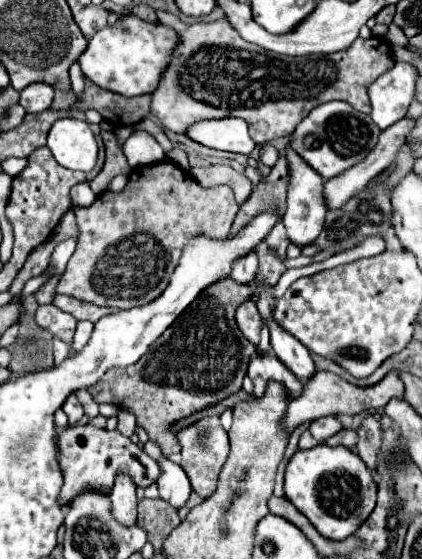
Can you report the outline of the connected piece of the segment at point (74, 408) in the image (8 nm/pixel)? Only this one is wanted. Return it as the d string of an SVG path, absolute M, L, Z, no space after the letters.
M70 395L68 399L66 399L66 403L64 403L64 413L68 415L68 419L70 419L70 425L76 425L80 419L82 419L82 415L84 415L84 411L82 411L82 405L78 403L78 399L76 399L76 395Z

